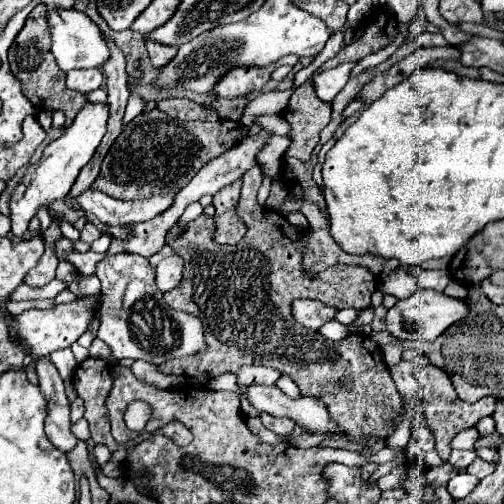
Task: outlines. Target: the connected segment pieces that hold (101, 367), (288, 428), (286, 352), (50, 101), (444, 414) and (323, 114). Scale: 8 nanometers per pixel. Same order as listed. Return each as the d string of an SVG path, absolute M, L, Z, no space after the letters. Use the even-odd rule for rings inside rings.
M87 358L77 366L73 386L77 396L81 396L85 402L85 420L91 426L93 442L105 444L111 452L119 450L121 444L117 444L109 432L109 418L103 404L109 394L109 386L113 386L111 366L105 360Z
M261 414L261 422L265 424L265 428L269 428L271 432L275 432L281 438L287 438L293 432L293 428L295 428L293 420L277 420L277 418L265 416L265 414Z
M254 166L242 177L237 214L247 224L247 234L243 236L239 244L221 246L213 242L211 238L213 238L215 222L213 218L207 218L203 214L195 218L193 222L189 222L177 238L169 238L169 236L165 238L165 242L175 250L175 254L183 258L183 280L173 292L165 294L165 302L171 308L189 312L203 322L207 348L195 356L169 360L161 364L159 368L165 374L185 374L187 378L197 378L197 376L217 378L225 372L237 372L237 368L241 368L243 364L265 364L265 366L277 368L283 374L289 374L295 380L295 384L299 386L303 396L307 394L307 396L315 396L323 400L333 420L341 424L341 428L347 432L349 438L387 440L399 424L403 402L383 362L381 348L367 336L347 336L339 342L327 340L319 332L305 332L305 328L299 326L291 316L291 302L298 298L319 300L337 310L343 310L343 308L365 310L371 306L371 294L377 290L377 278L363 266L337 264L321 272L317 280L309 280L309 276L301 272L301 248L305 246L305 236L301 236L301 230L293 228L287 222L287 218L279 212L265 210L257 203L256 195L262 184L261 172L260 167ZM385 412L393 414L391 424L383 420Z
M43 4L35 6L35 10L31 10L31 14L25 22L25 28L19 32L19 36L11 44L9 62L11 62L13 76L21 82L25 96L31 100L31 104L37 110L49 110L49 112L61 110L67 116L67 124L73 124L77 112L87 102L87 96L65 88L65 72L57 68L57 62L51 54L51 32L49 32L49 24L47 24L47 8Z
M433 364L417 368L415 370L415 378L421 384L421 398L423 398L425 418L427 418L427 424L429 424L433 436L435 436L435 448L437 448L441 460L447 462L449 454L451 454L451 440L455 438L455 434L461 432L461 430L467 430L467 428L475 428L481 418L491 416L495 412L495 402L497 400L493 400L491 396L489 398L481 398L475 404L459 400L457 394L453 392L453 384L451 384L449 376L445 376L445 372L441 372L441 368L437 368Z
M307 80L305 84L297 86L289 98L289 104L283 112L283 118L291 124L289 130L289 148L285 156L293 156L299 160L309 160L313 148L319 142L319 132L331 120L331 104L321 102L315 94L313 82ZM295 114L295 116L289 116Z

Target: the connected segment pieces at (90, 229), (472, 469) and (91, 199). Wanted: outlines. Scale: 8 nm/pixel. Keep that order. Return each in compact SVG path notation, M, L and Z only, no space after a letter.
M87 222L87 224L85 224L85 228L81 230L81 242L91 244L91 242L95 242L101 234L103 234L103 232L101 232L101 230L97 230L97 226L95 226L95 224Z
M477 458L469 468L467 468L467 474L473 474L477 476L479 480L485 478L487 474L491 474L495 470L495 464L489 464L489 462L483 460L483 458Z
M89 188L85 190L85 196L81 196L79 204L85 212L95 214L107 226L127 226L127 224L147 222L163 214L175 202L175 194L177 192L159 192L153 194L151 198L123 202L123 200L113 200Z

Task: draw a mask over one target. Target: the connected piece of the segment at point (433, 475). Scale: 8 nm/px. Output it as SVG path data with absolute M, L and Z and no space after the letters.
M443 464L443 466L431 468L431 470L427 472L427 480L429 480L431 486L447 484L447 480L449 480L449 472L451 472L451 464Z

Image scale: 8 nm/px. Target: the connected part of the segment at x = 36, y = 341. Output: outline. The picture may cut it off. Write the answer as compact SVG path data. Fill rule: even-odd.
M83 296L69 304L59 304L59 306L47 308L47 310L25 310L25 312L13 316L11 338L21 342L25 346L25 350L35 358L43 358L55 350L69 348L89 328L89 322L93 320L93 314L95 314L99 302L101 302L99 296Z

